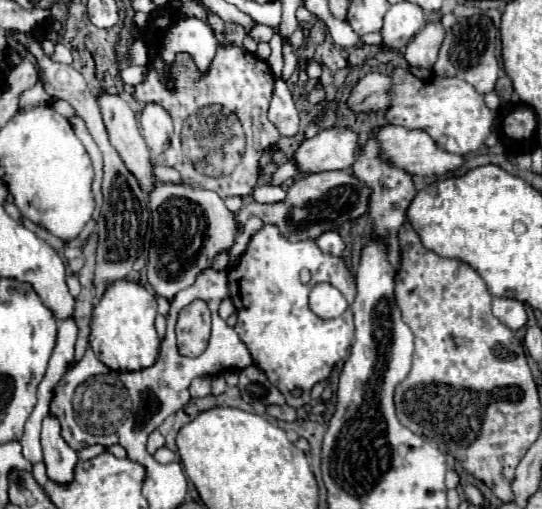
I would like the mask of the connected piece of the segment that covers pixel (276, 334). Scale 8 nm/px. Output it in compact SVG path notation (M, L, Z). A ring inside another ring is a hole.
M265 224L255 236L251 236L243 256L231 264L227 280L229 296L237 308L235 332L249 348L253 364L279 388L289 406L301 408L309 404L311 388L329 378L335 364L347 358L353 344L355 328L351 310L339 318L325 320L313 314L307 302L311 288L319 282L335 286L349 304L355 300L355 278L345 266L345 260L341 256L325 254L315 240L291 242L279 232L279 228L275 228L275 224ZM301 268L311 272L307 284L301 284L299 280ZM297 386L303 390L301 398L291 396L291 390Z

